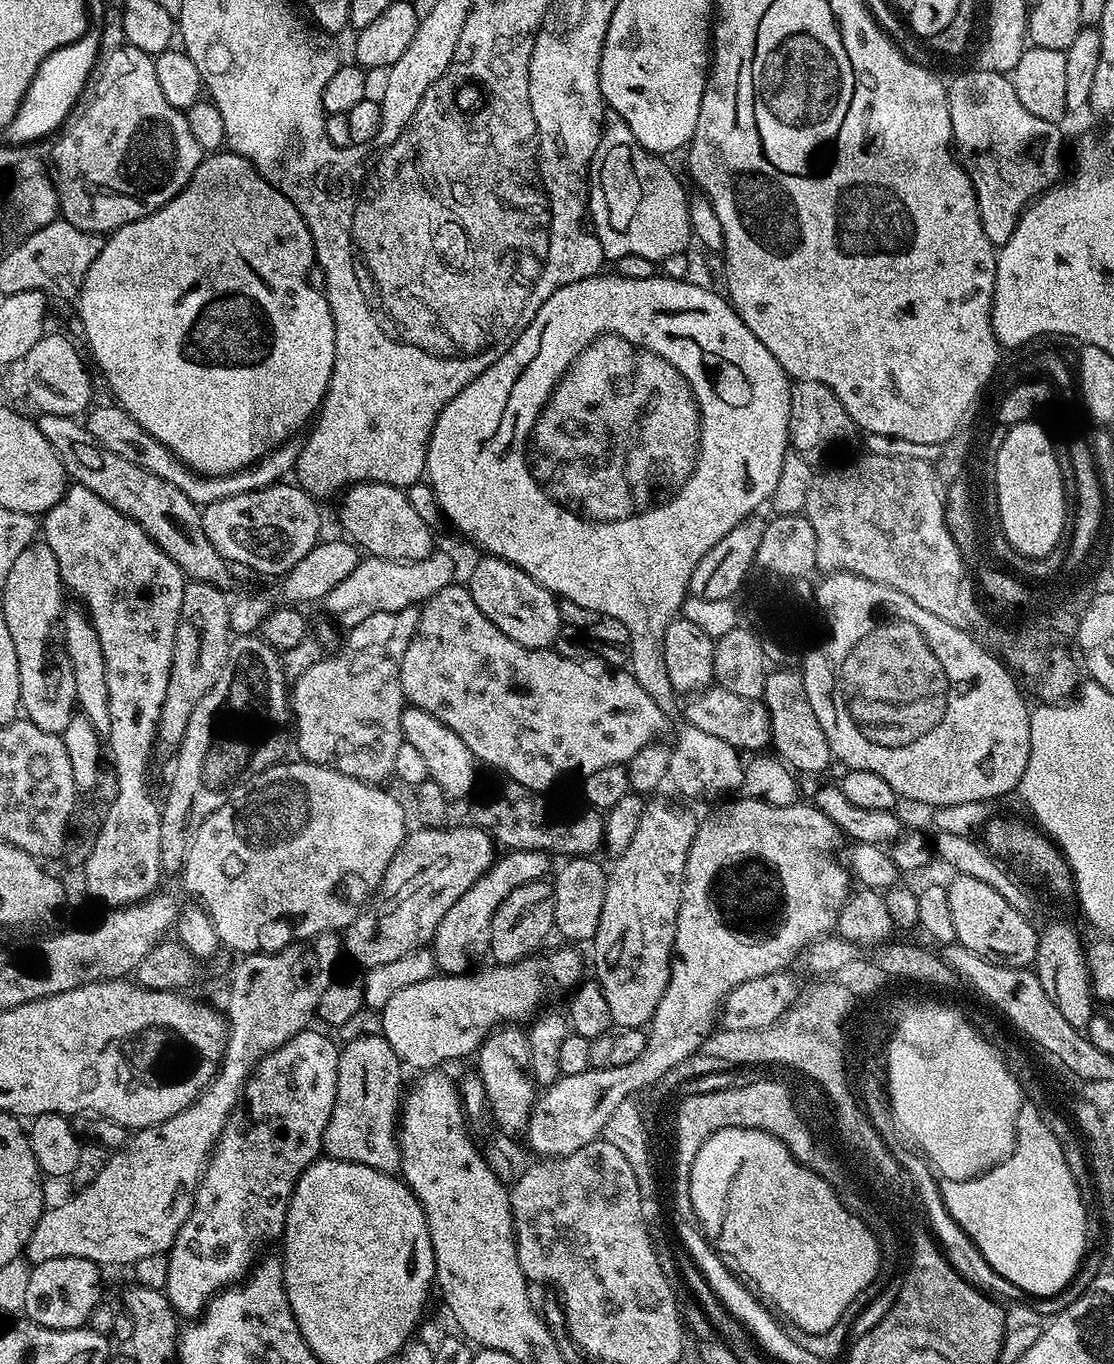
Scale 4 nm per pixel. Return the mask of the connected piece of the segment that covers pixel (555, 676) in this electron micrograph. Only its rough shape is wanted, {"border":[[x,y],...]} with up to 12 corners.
{"border":[[460,582],[422,604],[405,701],[531,792],[628,760],[631,671],[506,638]]}

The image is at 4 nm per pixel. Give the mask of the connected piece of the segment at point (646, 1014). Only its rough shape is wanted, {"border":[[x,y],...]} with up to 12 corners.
{"border":[[649,799],[607,869],[594,979],[617,1029],[672,973],[698,816]]}

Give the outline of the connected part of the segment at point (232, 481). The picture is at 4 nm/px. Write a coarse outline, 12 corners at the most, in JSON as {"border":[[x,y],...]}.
{"border":[[119,404],[83,417],[106,450],[166,478],[197,506],[281,483],[304,445],[286,440],[225,476],[186,467]]}

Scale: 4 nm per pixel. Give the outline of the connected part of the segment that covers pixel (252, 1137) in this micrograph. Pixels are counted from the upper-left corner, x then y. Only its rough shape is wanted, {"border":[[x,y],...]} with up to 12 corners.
{"border":[[305,1030],[252,1071],[166,1254],[199,1317],[283,1237],[321,1155],[340,1048]]}

